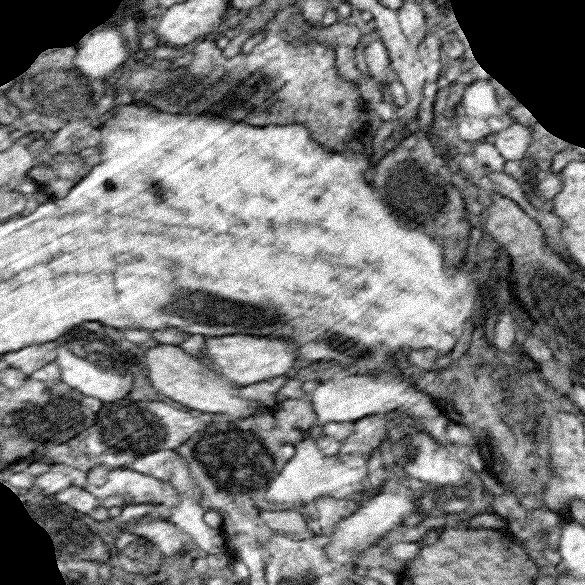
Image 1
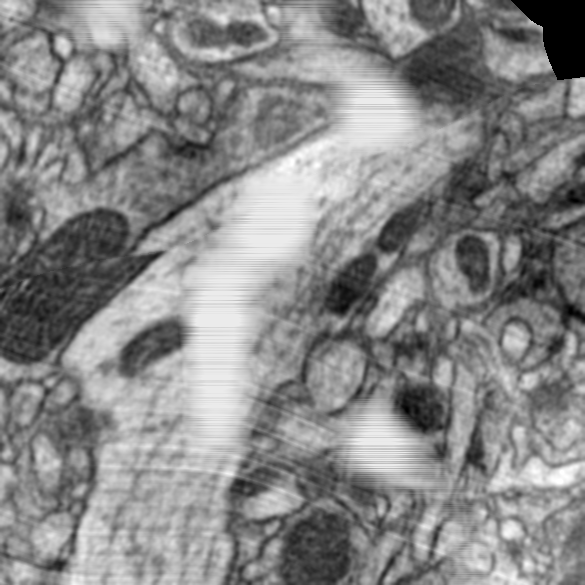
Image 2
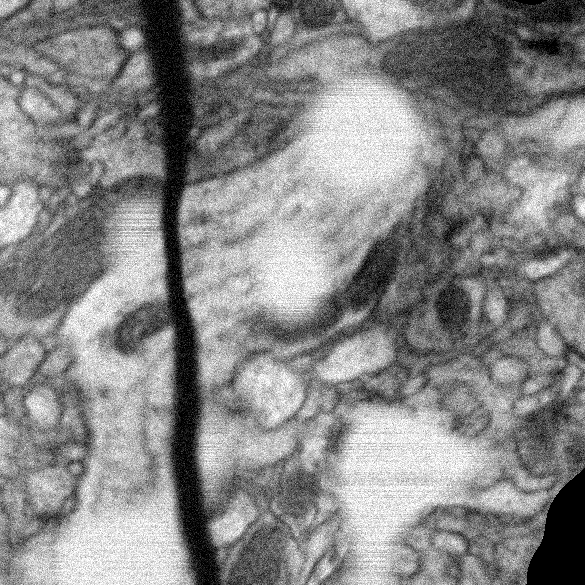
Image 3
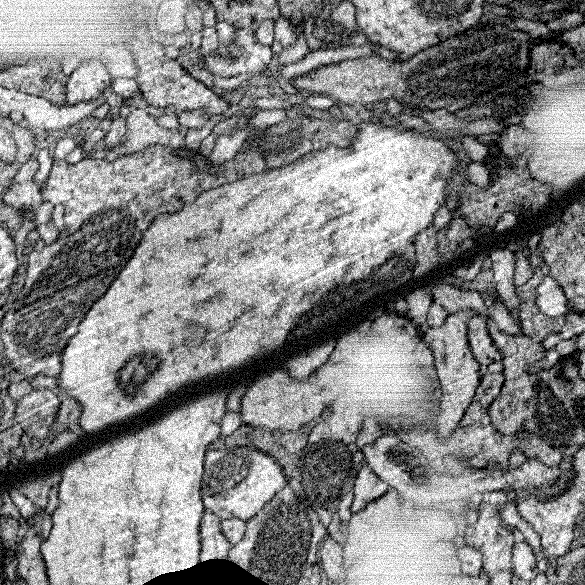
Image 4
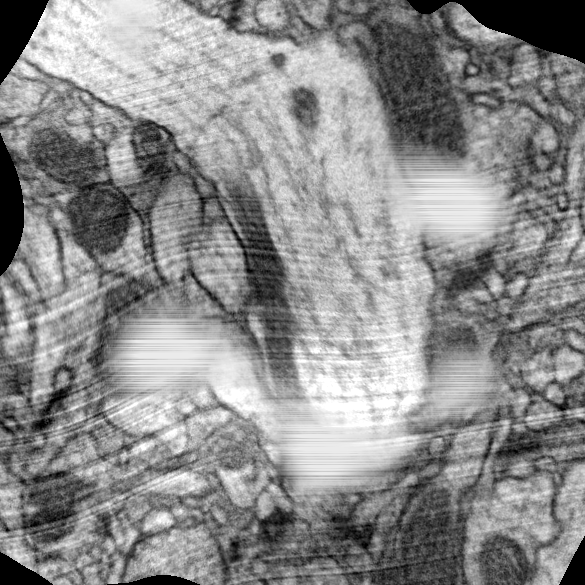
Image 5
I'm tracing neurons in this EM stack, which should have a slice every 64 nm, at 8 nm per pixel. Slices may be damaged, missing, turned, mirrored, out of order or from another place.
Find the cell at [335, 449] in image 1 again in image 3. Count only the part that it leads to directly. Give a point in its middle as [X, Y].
[414, 386]

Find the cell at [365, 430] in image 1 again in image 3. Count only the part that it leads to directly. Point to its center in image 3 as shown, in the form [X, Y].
[552, 445]

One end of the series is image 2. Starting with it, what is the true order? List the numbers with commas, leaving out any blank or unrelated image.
2, 3, 4, 5, 1

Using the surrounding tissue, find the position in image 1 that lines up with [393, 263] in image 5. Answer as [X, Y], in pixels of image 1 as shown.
[313, 184]

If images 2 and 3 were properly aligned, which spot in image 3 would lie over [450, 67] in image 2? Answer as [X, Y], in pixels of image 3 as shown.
[453, 65]

